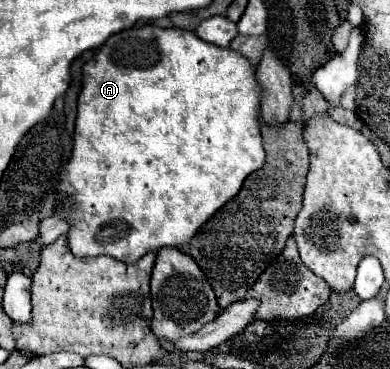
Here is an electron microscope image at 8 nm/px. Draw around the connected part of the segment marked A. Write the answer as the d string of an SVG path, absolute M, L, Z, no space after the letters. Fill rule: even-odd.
M143 25L143 27L123 29L111 35L99 47L95 57L83 65L83 89L79 93L79 109L77 109L77 121L75 121L75 133L73 133L73 151L71 151L71 157L65 165L65 173L57 187L59 203L55 203L55 215L71 221L71 229L67 233L67 245L71 253L77 259L109 255L123 263L135 263L149 251L157 251L161 247L179 247L191 241L191 237L201 229L201 225L219 207L223 207L231 197L235 197L235 193L239 193L245 177L257 171L265 163L265 151L263 151L261 131L259 131L259 121L257 121L259 101L261 101L261 87L255 79L255 67L251 67L251 63L247 63L243 57L239 57L239 53L231 49L223 49L207 41L201 41L193 31L185 31L177 27L161 29L155 25ZM61 191L67 195L63 199L65 213L61 213Z

